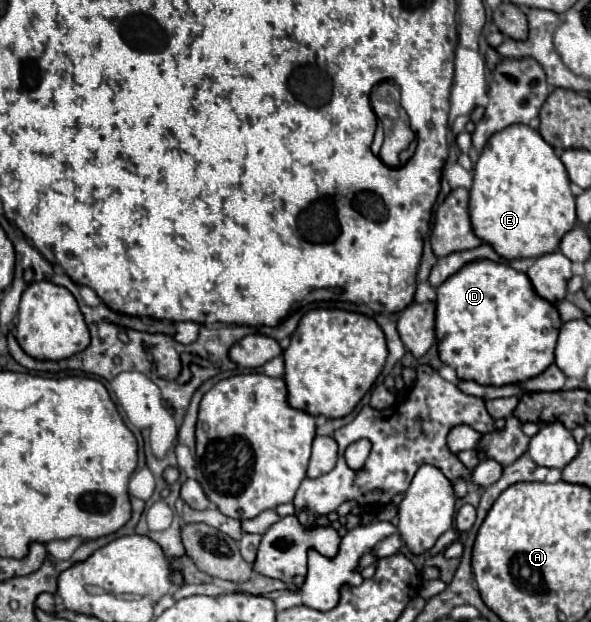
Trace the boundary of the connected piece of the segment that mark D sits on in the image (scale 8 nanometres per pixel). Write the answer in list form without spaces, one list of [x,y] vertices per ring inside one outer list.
[[[476,260],[452,274],[436,290],[436,340],[444,364],[456,370],[460,380],[474,380],[484,386],[504,386],[526,382],[554,362],[554,348],[560,330],[560,316],[554,304],[536,296],[526,274],[516,272],[506,262]]]

